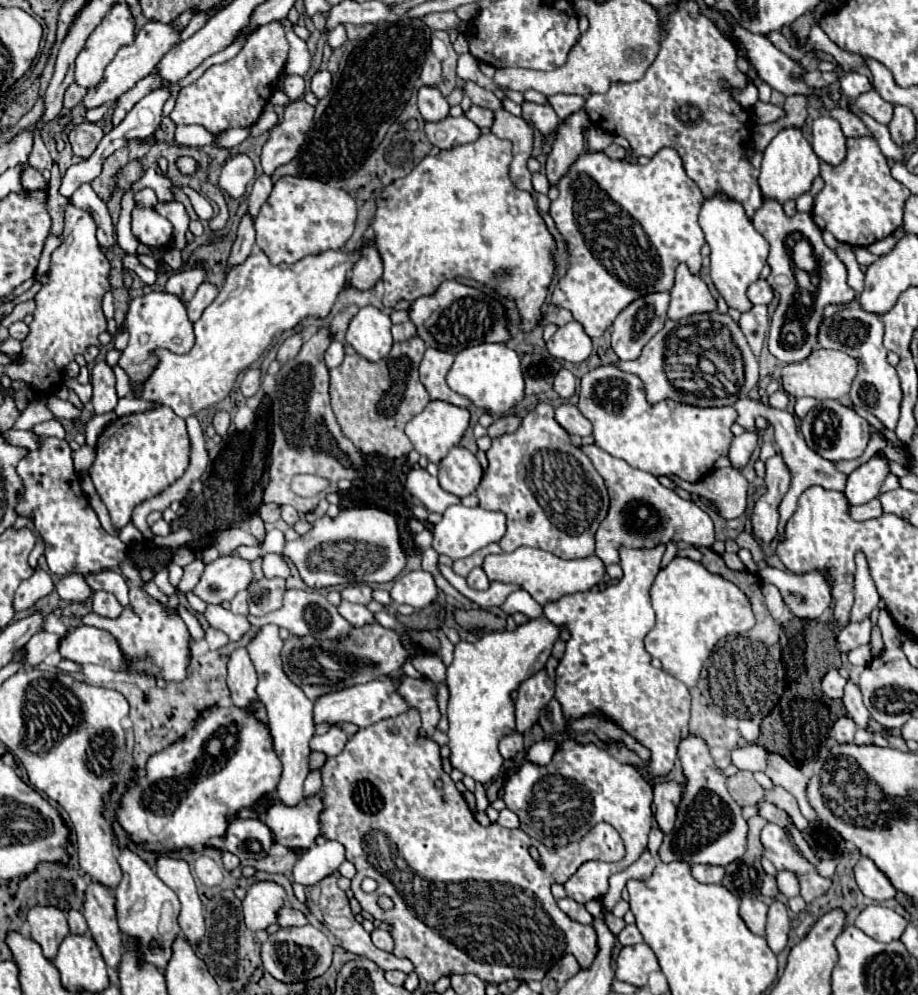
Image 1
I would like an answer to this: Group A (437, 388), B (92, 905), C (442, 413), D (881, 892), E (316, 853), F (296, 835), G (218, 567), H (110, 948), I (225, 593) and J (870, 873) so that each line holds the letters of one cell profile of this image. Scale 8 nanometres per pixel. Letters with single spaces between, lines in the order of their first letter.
A
B H
C
D J
E
F
G I

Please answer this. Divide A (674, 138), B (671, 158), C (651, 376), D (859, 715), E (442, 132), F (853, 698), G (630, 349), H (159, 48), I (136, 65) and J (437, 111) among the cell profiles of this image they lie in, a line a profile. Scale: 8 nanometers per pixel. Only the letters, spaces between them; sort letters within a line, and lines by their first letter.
A
B
C
D F
E
G
H I
J

